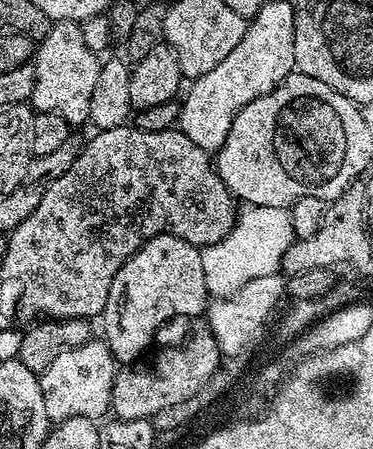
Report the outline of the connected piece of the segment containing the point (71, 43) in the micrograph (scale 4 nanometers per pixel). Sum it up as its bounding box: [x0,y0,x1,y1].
[29,22,102,127]

